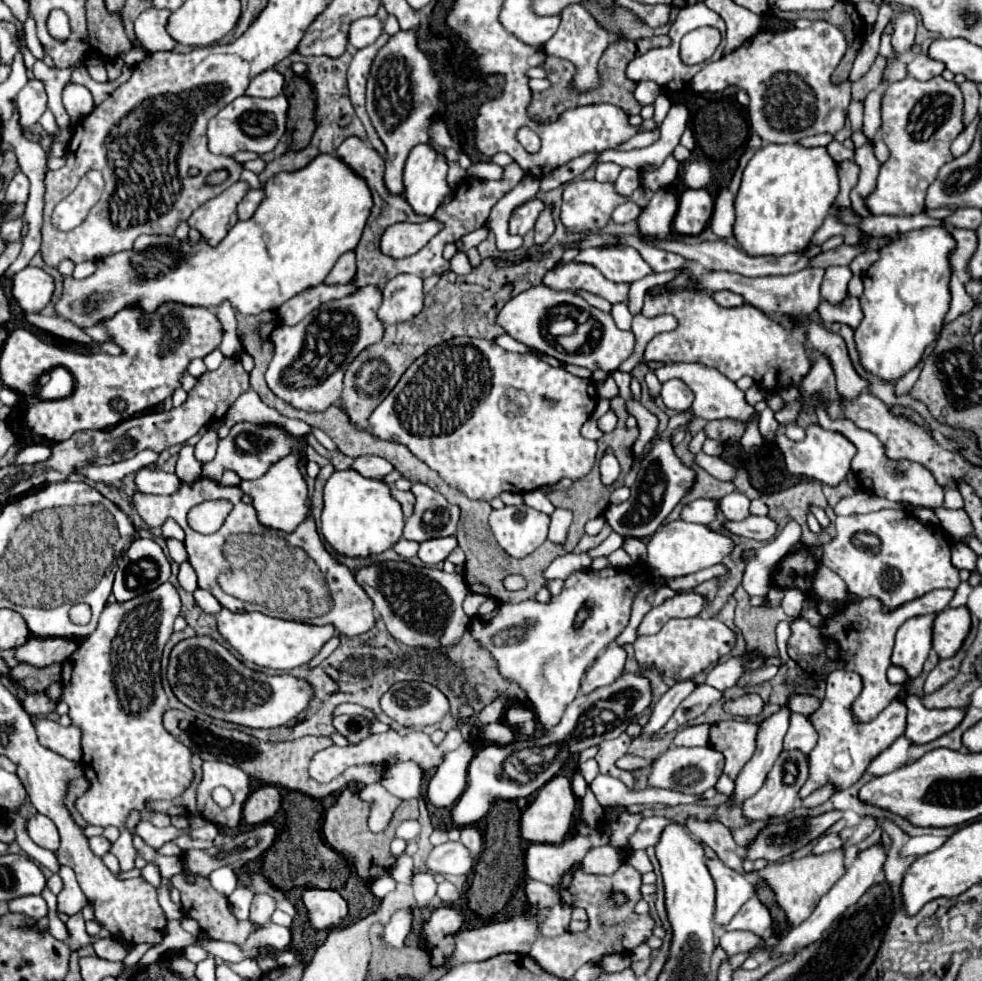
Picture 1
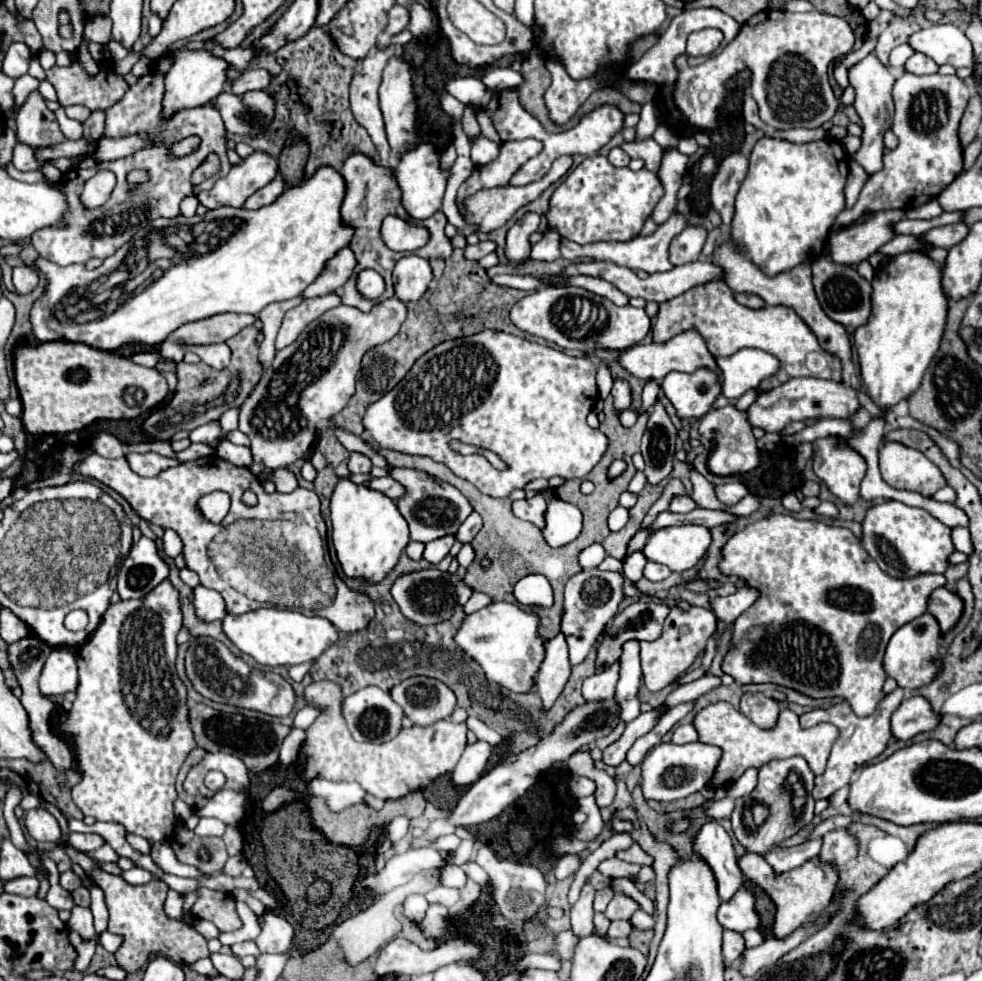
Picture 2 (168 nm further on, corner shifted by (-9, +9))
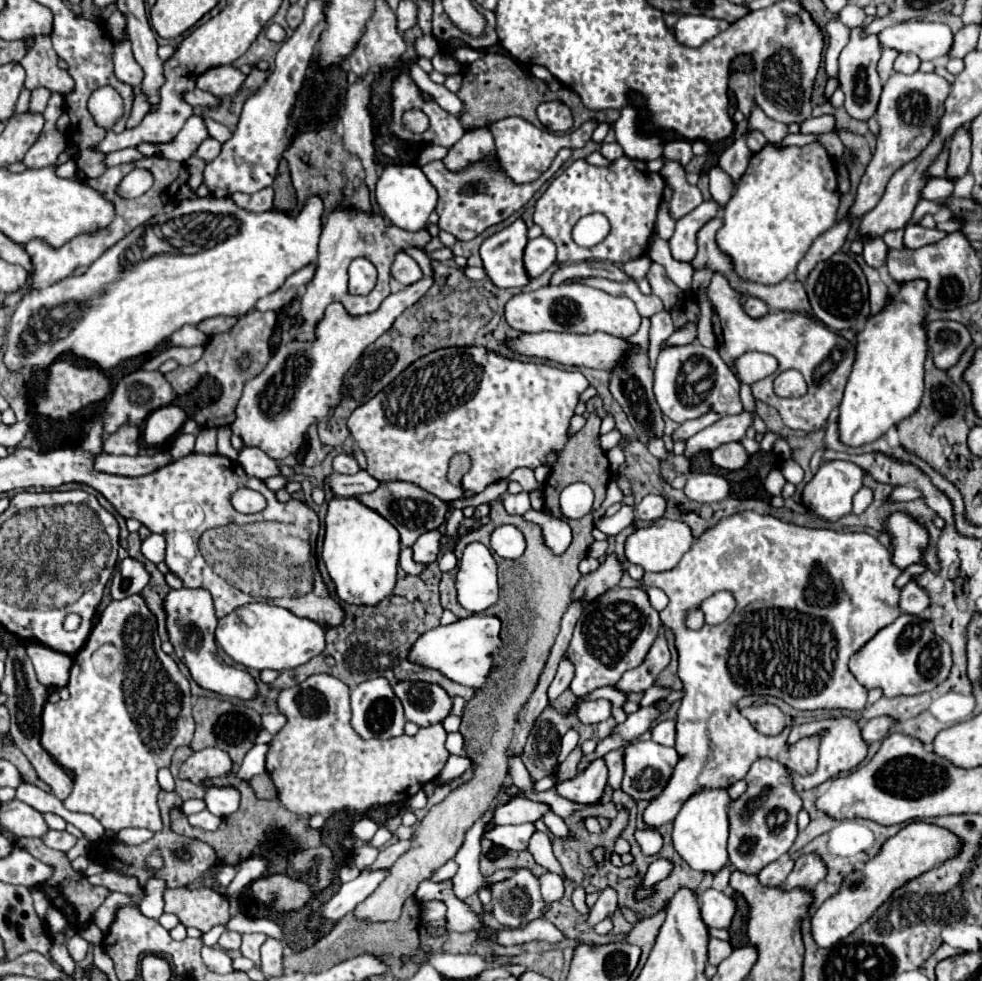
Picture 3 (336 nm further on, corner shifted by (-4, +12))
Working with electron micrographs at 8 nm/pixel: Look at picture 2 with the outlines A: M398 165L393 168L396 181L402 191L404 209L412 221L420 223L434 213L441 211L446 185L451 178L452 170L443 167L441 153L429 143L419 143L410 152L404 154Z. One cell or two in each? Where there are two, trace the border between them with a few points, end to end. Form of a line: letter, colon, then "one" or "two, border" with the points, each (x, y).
A: one

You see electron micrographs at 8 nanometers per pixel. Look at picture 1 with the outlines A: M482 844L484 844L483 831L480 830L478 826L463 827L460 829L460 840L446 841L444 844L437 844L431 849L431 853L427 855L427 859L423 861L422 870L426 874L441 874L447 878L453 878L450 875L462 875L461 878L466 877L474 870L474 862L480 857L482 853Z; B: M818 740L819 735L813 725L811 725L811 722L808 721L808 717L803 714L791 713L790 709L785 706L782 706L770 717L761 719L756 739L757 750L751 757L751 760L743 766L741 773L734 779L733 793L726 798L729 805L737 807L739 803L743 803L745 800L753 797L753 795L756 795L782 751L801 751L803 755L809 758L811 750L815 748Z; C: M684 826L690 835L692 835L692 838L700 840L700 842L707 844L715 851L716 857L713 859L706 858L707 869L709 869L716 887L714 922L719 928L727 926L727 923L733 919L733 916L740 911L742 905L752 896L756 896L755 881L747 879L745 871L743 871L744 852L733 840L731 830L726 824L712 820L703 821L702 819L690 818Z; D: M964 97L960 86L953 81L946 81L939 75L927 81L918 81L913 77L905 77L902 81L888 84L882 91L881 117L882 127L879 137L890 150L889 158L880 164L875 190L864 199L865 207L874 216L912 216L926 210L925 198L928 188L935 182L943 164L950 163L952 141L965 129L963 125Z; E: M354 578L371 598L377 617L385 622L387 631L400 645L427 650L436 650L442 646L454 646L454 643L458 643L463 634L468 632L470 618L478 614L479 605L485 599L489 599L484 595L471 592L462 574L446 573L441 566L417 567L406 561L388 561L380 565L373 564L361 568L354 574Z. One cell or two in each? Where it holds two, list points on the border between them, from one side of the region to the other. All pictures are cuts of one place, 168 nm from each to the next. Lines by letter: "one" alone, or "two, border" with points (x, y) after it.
A: two, border (460, 839), (460, 842), (474, 861)
B: two, border (791, 713), (788, 716), (788, 725), (782, 741), (784, 750)
C: two, border (717, 855), (727, 866), (744, 875)
D: one
E: two, border (470, 591), (464, 597), (461, 604), (462, 610), (470, 617)

